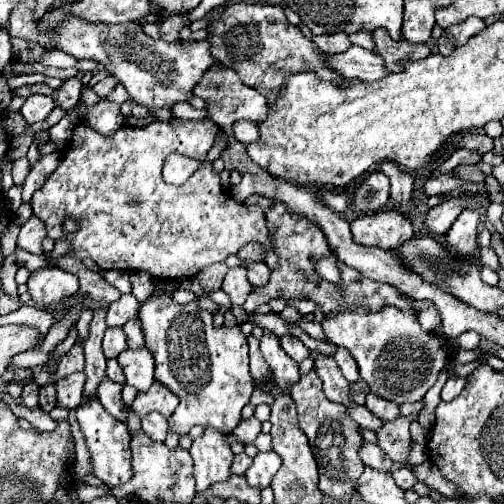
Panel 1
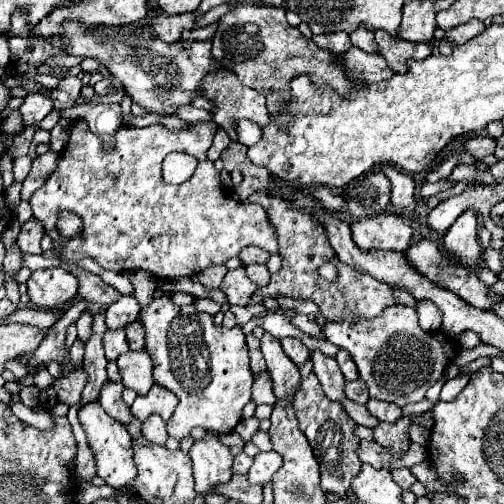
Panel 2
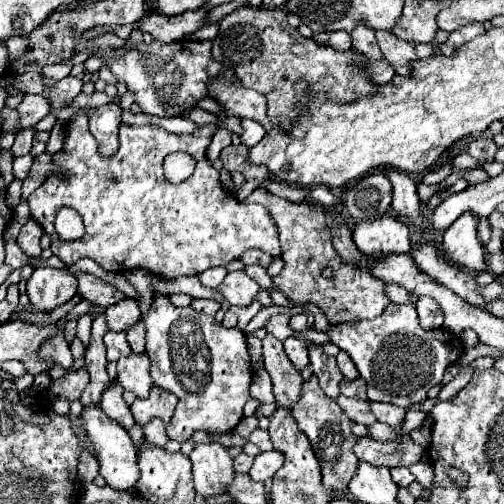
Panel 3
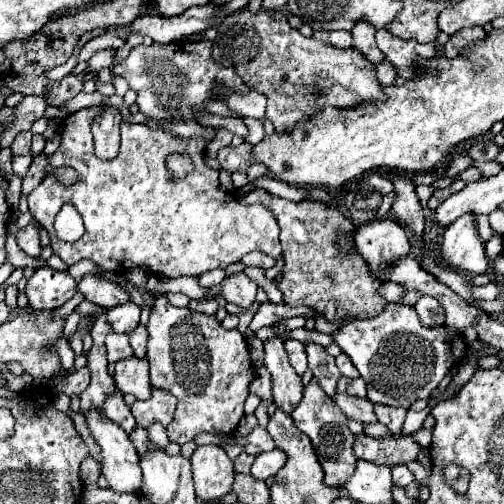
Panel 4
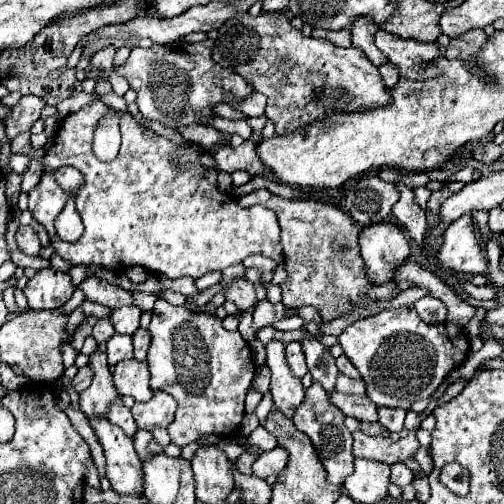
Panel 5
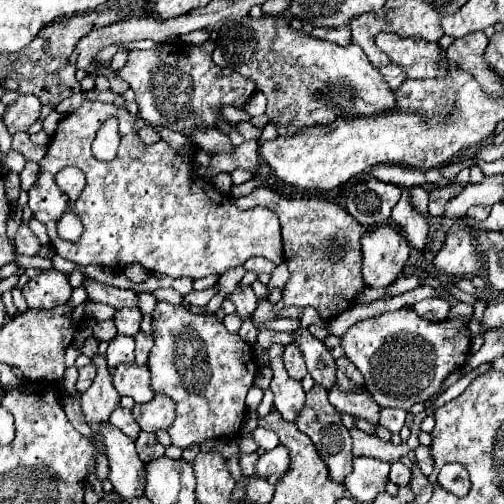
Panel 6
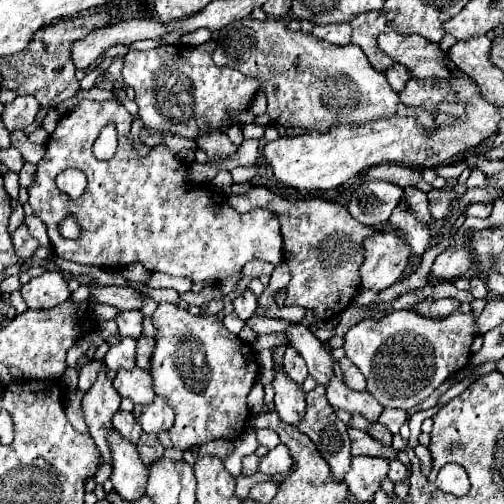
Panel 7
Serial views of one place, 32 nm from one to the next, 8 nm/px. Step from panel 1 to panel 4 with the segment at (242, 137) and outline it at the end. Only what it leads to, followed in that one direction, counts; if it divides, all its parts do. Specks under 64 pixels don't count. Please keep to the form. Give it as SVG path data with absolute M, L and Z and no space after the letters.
M244 118L244 122L246 122L246 126L248 126L246 142L250 142L250 144L258 144L258 142L264 138L262 120L256 120L256 118Z

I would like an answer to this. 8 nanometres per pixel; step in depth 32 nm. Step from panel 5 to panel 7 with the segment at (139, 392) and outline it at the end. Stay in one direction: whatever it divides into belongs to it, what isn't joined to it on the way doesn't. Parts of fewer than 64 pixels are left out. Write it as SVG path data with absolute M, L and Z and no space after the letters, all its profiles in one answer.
M134 368L132 372L120 370L112 384L122 398L130 398L134 404L150 404L156 396L152 390L152 378L142 368Z

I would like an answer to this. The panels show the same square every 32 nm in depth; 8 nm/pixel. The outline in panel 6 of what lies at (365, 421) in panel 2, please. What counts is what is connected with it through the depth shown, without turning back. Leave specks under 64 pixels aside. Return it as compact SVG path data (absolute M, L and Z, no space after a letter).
M334 382L332 388L328 388L328 400L340 412L346 412L350 416L360 416L372 424L378 422L380 406L372 400L368 392L346 392L338 386L338 382Z

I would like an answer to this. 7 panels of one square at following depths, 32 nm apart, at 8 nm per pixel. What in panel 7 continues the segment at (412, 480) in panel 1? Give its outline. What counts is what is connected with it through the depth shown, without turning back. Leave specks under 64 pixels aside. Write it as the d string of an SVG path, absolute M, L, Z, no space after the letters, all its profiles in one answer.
M388 460L388 464L390 464L390 472L388 472L388 478L390 478L392 482L398 482L398 480L402 480L402 478L408 474L406 466L404 466L400 460Z

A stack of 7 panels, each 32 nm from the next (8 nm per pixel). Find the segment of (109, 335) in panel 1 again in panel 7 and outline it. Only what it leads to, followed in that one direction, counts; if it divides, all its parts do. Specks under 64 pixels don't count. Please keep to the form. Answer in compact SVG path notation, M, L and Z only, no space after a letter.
M122 338L120 344L110 346L108 354L104 356L108 370L132 370L136 366L136 340Z

